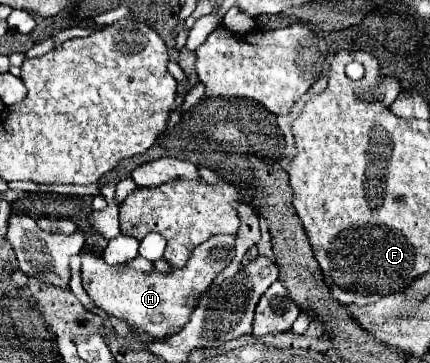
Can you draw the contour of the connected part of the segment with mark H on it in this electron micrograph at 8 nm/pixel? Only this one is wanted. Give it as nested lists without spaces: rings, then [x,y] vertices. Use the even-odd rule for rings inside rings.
[[[216,234],[202,242],[184,268],[172,268],[170,274],[154,270],[152,274],[136,272],[124,264],[108,266],[100,256],[84,250],[82,256],[82,286],[90,296],[92,304],[126,322],[134,336],[148,336],[150,340],[164,340],[176,330],[184,328],[190,320],[198,298],[208,290],[212,280],[232,262],[234,258],[234,236]]]

